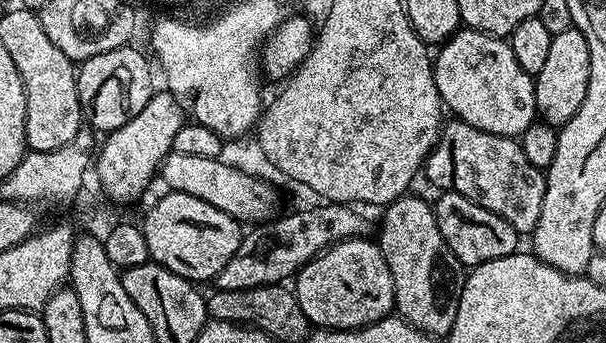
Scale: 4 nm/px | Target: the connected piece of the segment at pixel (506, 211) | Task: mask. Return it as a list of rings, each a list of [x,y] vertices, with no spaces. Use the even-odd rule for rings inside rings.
[[[456,117],[442,126],[441,135],[425,159],[423,175],[426,175],[442,192],[458,191],[463,197],[491,209],[507,225],[525,237],[539,225],[539,213],[543,210],[545,171],[531,165],[523,154],[520,142],[507,135],[487,133],[467,125]]]

